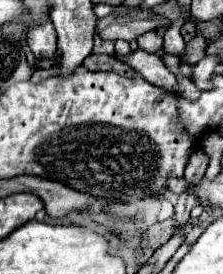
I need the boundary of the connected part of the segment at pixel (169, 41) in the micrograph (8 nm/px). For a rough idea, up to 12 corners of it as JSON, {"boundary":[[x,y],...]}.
{"boundary":[[182,20],[164,32],[164,54],[180,60],[186,56],[186,42],[180,36]]}

